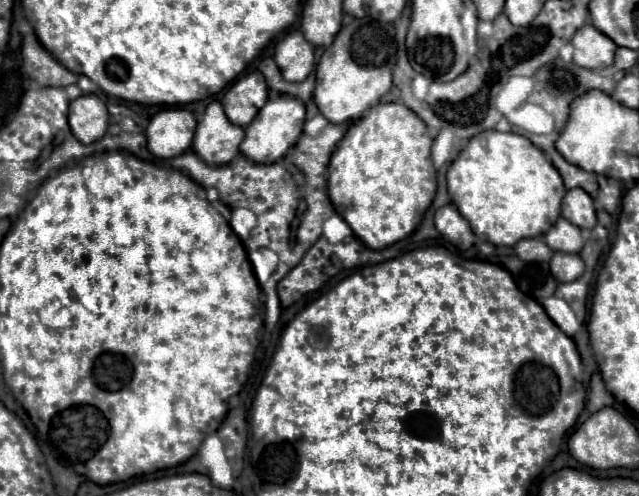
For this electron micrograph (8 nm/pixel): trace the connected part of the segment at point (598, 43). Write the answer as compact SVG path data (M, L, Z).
M584 25L572 37L574 61L584 69L610 67L614 63L616 43L600 33L594 25Z

